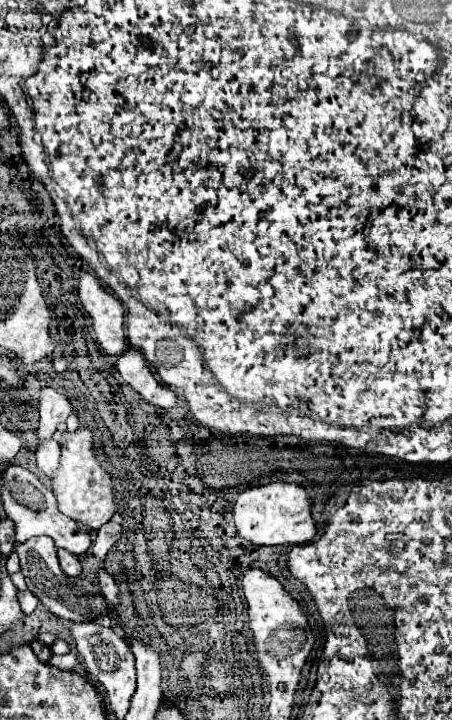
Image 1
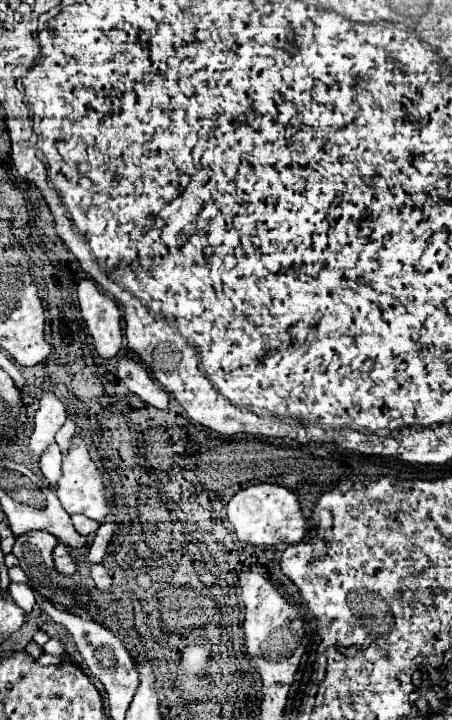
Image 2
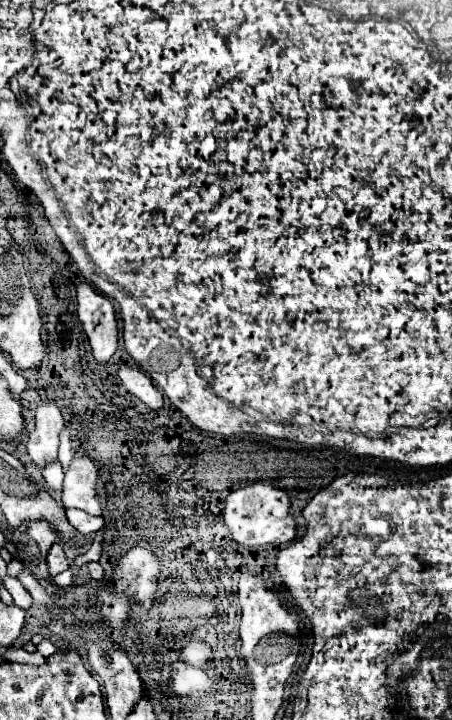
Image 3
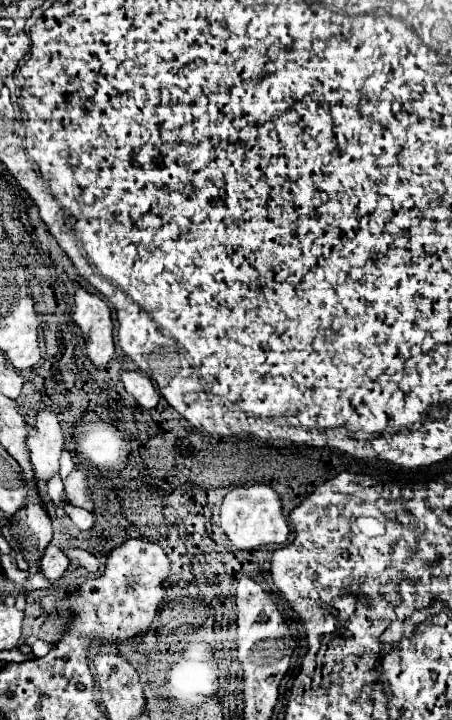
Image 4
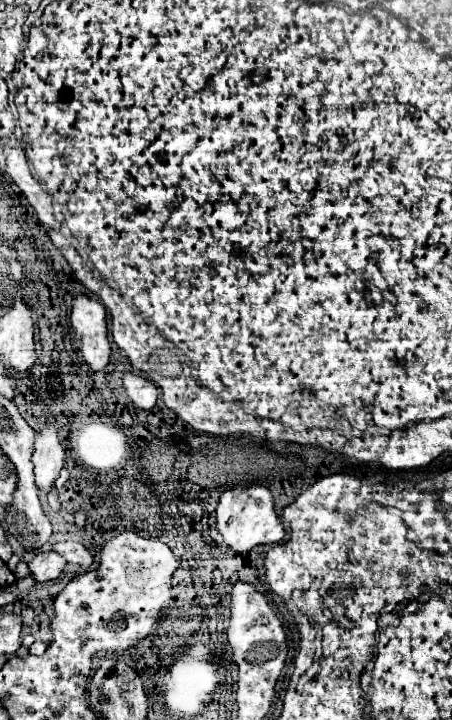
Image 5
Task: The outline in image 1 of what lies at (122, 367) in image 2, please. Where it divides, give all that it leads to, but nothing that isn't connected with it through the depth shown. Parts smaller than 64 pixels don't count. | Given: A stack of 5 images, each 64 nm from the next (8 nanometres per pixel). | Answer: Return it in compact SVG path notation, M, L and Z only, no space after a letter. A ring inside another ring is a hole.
M126 348L126 352L116 362L116 368L126 384L130 384L130 388L134 388L148 404L164 410L176 404L176 394L152 376L148 362L136 348Z

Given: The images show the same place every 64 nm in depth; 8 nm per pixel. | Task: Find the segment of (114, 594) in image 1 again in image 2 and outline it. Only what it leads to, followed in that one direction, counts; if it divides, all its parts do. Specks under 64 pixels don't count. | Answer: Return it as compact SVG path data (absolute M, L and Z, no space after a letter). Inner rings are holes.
M92 564L90 566L90 572L92 572L92 578L96 582L96 588L102 590L102 592L106 592L110 588L110 584L112 584L112 578L108 576L106 568L102 564Z

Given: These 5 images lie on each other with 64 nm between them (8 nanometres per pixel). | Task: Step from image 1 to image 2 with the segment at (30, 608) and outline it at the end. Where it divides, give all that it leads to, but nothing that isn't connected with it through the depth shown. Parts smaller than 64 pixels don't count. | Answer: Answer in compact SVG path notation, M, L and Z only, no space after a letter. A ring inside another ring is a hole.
M10 582L8 586L8 594L12 596L12 600L24 610L24 612L30 612L32 606L34 606L34 592L28 584L18 584L18 582Z

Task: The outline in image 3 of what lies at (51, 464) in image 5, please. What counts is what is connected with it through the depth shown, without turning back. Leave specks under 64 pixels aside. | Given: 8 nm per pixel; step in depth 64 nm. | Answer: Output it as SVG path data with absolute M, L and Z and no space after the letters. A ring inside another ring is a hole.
M40 404L36 410L34 422L36 426L28 434L26 450L32 462L44 470L48 466L48 460L58 458L60 432L64 428L64 418L54 404Z

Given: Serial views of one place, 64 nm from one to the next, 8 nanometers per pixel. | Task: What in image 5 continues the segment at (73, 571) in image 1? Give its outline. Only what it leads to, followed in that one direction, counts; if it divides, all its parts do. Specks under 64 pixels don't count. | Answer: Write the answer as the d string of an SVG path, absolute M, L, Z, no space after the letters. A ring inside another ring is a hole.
M44 552L34 556L34 560L28 562L30 574L36 582L46 582L46 580L54 580L58 578L58 574L64 570L66 560L54 552Z

